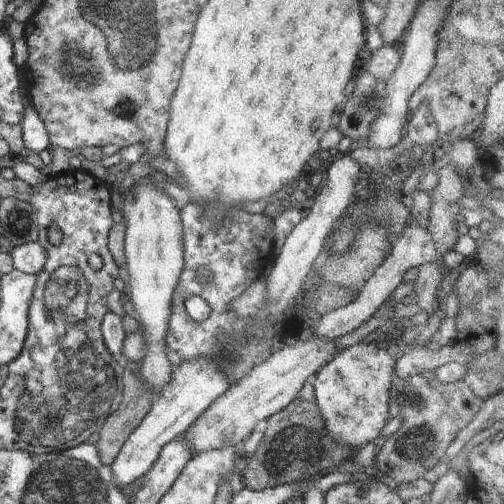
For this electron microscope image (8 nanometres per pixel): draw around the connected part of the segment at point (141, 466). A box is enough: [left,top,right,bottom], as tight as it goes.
[110,360,232,489]

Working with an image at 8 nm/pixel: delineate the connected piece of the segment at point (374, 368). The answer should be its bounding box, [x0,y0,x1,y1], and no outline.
[311,338,396,449]

